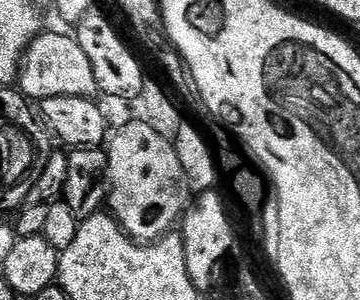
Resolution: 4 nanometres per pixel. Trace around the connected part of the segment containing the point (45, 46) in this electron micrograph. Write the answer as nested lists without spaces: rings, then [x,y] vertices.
[[[40,32],[31,40],[31,45],[23,53],[23,61],[19,64],[17,86],[27,97],[32,97],[35,103],[54,97],[89,97],[100,96],[97,75],[93,75],[93,65],[81,51],[79,41],[70,32],[47,33]]]

